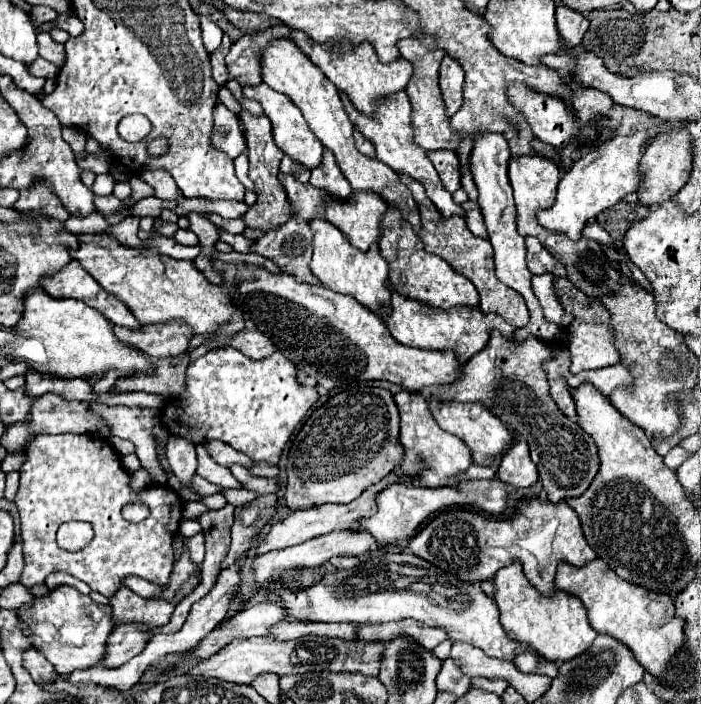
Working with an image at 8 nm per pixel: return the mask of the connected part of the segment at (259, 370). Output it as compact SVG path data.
M221 347L209 351L205 357L199 357L197 361L191 361L187 365L185 397L181 397L181 401L177 403L175 401L169 403L169 407L163 407L161 423L167 427L171 435L183 437L189 443L219 439L231 445L233 449L245 453L253 461L267 461L277 465L291 433L319 399L315 387L305 387L297 381L297 367L293 367L291 363L293 361L289 361L279 351L265 361L253 361L245 357L241 351L235 351L233 347Z

